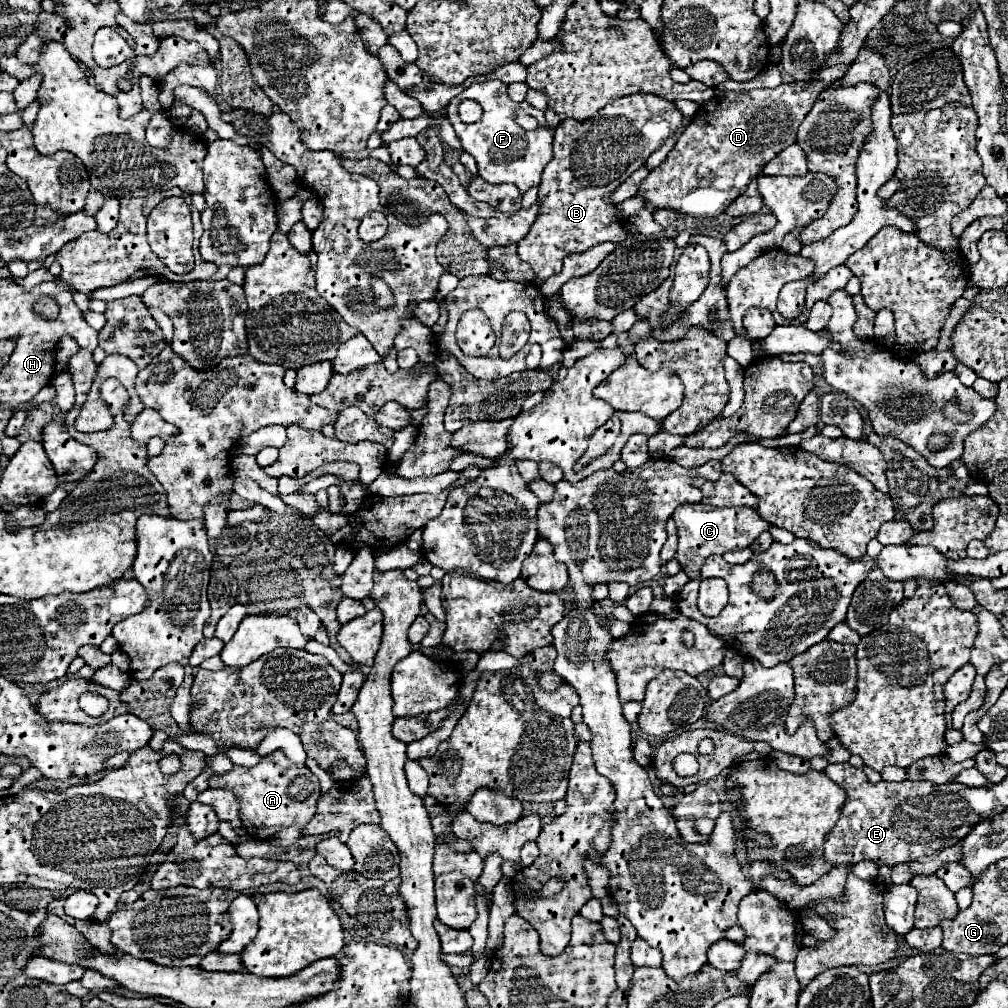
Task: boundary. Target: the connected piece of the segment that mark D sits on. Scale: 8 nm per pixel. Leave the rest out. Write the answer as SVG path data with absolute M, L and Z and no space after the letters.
M829 64L829 68L821 68L821 76L817 76L809 84L781 84L777 88L747 92L717 92L709 102L699 106L697 114L691 118L691 124L683 130L667 158L641 182L637 196L643 198L645 206L649 208L673 208L695 218L711 218L723 214L727 206L749 186L749 182L761 174L761 168L773 156L777 156L777 152L795 142L797 126L811 110L813 100L819 96L825 84L829 84L829 80L837 80L839 74L841 70L837 68L837 64Z

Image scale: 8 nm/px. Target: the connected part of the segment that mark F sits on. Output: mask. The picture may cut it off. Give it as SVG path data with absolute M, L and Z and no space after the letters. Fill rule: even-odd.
M487 80L487 82L475 82L469 88L465 88L459 96L455 96L449 106L447 106L447 118L453 124L465 152L469 152L479 168L479 176L485 178L487 182L493 184L501 184L501 182L511 182L515 184L521 192L525 192L531 186L539 186L541 182L541 172L545 168L545 164L551 160L551 142L553 142L553 130L545 128L545 116L541 110L533 108L527 102L513 102L507 96L507 84L499 82L499 80ZM465 98L473 98L481 104L483 108L483 116L479 122L475 124L463 124L459 120L457 108L461 104L461 100ZM517 110L525 110L527 114L535 116L539 120L539 128L529 132L523 130L517 122L515 122L515 112Z

